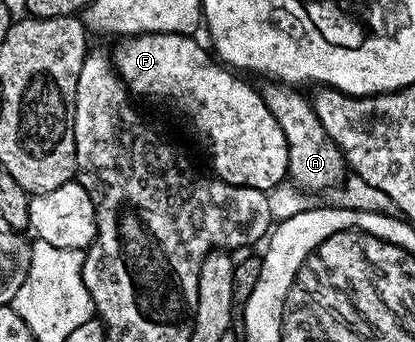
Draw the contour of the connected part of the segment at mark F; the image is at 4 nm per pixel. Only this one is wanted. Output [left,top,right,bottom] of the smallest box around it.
[116,32,290,193]

